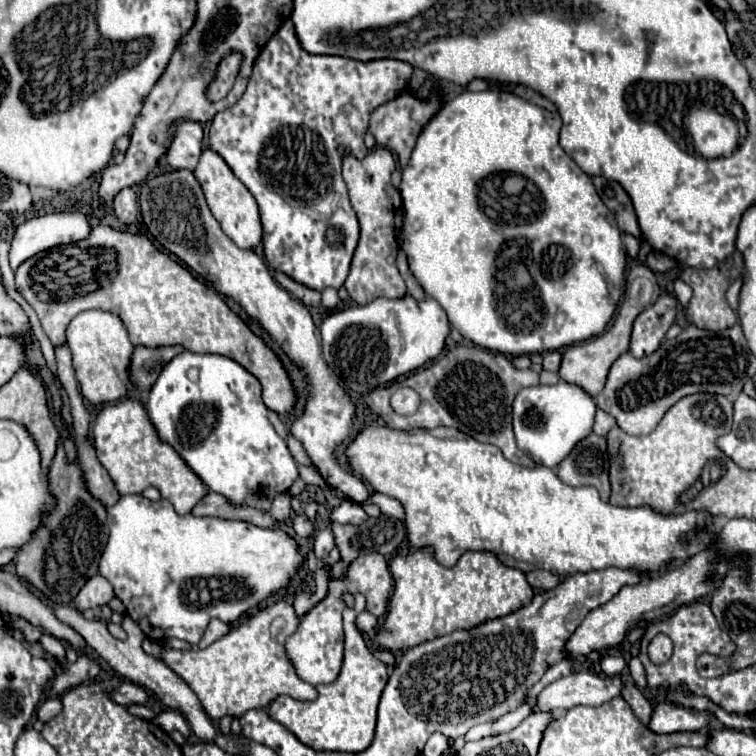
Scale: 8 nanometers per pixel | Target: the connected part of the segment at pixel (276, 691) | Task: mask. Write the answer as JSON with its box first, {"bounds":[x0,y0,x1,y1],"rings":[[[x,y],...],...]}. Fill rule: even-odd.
{"bounds":[142,602,316,720],"rings":[[[276,602],[204,650],[164,650],[150,638],[146,638],[142,646],[148,654],[170,666],[194,690],[212,720],[220,720],[222,716],[240,718],[240,714],[248,710],[268,708],[268,702],[282,694],[296,700],[316,700],[316,688],[296,676],[284,650],[284,640],[296,632],[296,626],[298,616],[294,608],[288,602]]]}

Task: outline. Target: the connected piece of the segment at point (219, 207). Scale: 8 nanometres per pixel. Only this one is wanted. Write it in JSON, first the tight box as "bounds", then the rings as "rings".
{"bounds":[196,148,262,248],"rings":[[[210,148],[204,150],[200,156],[200,162],[196,166],[196,178],[202,184],[206,202],[214,214],[214,218],[220,222],[222,230],[240,246],[240,248],[256,248],[262,240],[262,224],[260,224],[260,214],[258,214],[258,204],[254,196],[248,192],[248,188],[228,170],[226,162],[218,156],[212,154]]]}

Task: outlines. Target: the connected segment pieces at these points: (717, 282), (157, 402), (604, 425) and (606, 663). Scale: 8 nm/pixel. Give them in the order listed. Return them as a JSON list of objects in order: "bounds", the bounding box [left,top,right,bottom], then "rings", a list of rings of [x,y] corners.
[{"bounds":[680,254,742,332],"rings":[[[734,254],[732,260],[726,260],[722,262],[720,266],[712,268],[712,270],[696,270],[696,268],[684,268],[680,272],[680,280],[686,282],[694,294],[688,302],[688,306],[684,308],[684,316],[690,324],[694,324],[696,328],[704,328],[704,330],[712,330],[712,332],[720,332],[720,330],[726,330],[730,326],[736,324],[736,314],[734,310],[728,306],[724,294],[726,294],[726,288],[730,286],[732,282],[732,274],[740,274],[740,268],[742,268],[742,260],[738,254]]]},{"bounds":[144,352,298,512],"rings":[[[192,352],[178,354],[164,366],[148,390],[144,408],[160,440],[170,444],[182,456],[186,466],[208,486],[210,492],[222,494],[232,506],[250,506],[268,512],[272,500],[278,494],[288,492],[292,482],[298,478],[298,468],[286,440],[276,434],[266,416],[268,408],[260,398],[260,382],[230,358]]]},{"bounds":[594,412,614,436],"rings":[[[596,412],[596,426],[594,426],[594,430],[600,434],[600,436],[606,436],[608,434],[608,430],[614,426],[614,420],[606,414],[606,412]]]},{"bounds":[602,656,626,676],"rings":[[[608,656],[608,658],[602,660],[602,670],[604,670],[606,676],[616,676],[616,674],[620,674],[620,672],[624,670],[624,666],[626,666],[626,662],[624,662],[624,658],[620,658],[620,656]]]}]

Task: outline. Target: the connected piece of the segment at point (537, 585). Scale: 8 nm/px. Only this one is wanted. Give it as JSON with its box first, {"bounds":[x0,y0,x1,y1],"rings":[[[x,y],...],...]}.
{"bounds":[526,570,562,590],"rings":[[[532,570],[526,574],[526,580],[534,590],[552,590],[562,582],[560,576],[552,574],[548,570]]]}

